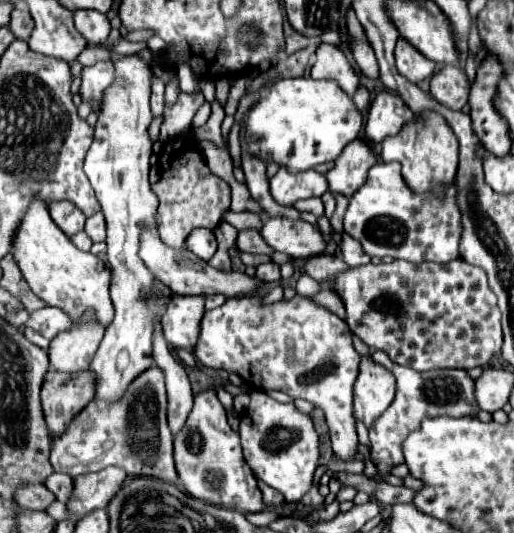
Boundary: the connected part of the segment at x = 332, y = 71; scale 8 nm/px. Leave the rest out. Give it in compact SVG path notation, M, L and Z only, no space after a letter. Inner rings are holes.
M319 44L317 46L317 62L311 68L311 78L333 78L339 86L353 96L359 86L359 76L351 62L345 58L343 50L333 44Z

